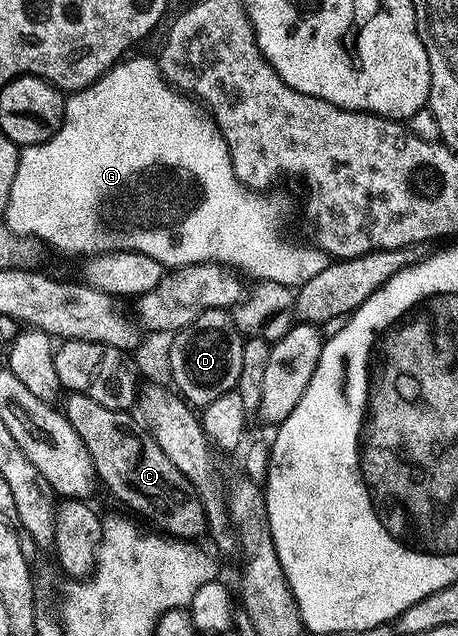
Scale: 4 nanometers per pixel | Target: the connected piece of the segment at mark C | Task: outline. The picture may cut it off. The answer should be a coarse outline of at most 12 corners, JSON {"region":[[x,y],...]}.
{"region":[[80,392],[67,421],[102,487],[160,533],[208,535],[197,490],[130,411]]}

